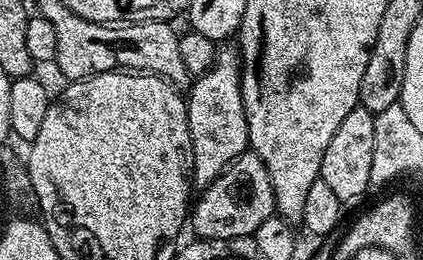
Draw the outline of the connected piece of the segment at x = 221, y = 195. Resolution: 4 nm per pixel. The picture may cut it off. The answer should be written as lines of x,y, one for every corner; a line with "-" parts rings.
251,151
238,155
210,184
203,186
190,209
190,229
196,237
238,239
251,237
276,213
276,195
266,163

